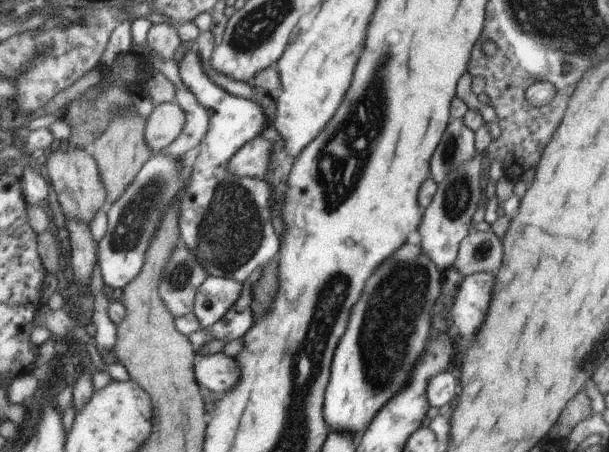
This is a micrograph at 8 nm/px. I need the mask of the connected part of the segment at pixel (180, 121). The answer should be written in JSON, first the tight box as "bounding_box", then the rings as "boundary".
{"bounding_box":[147,101,187,152],"boundary":[[[171,101],[159,104],[148,118],[147,139],[154,152],[174,144],[187,128],[187,110]]]}

